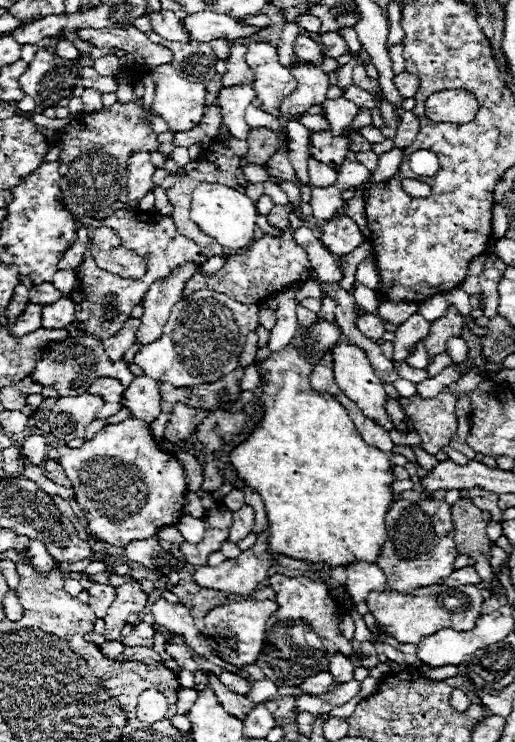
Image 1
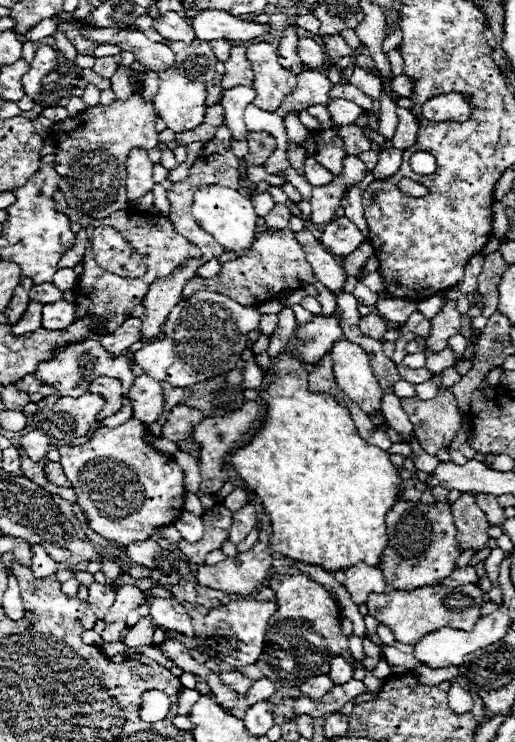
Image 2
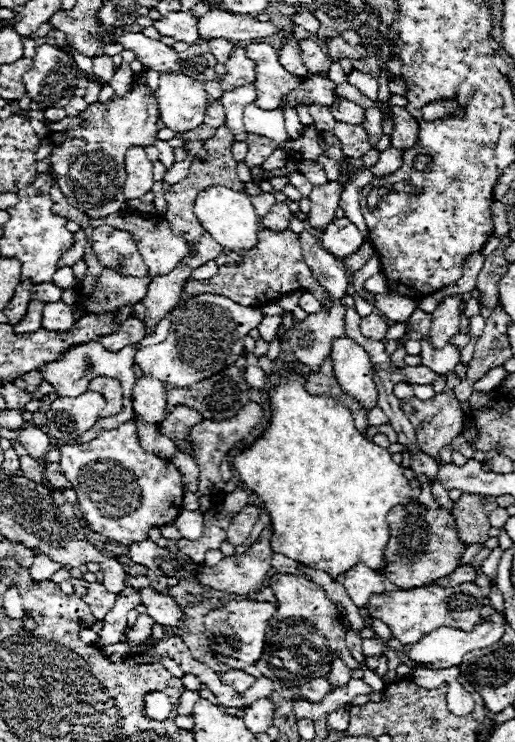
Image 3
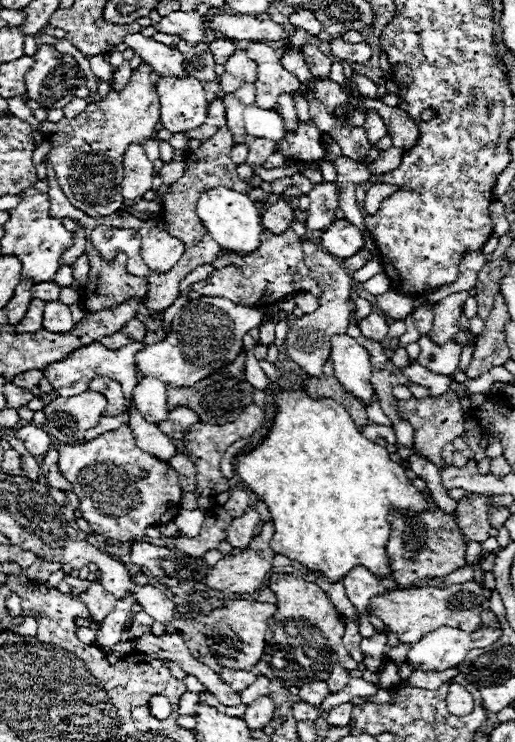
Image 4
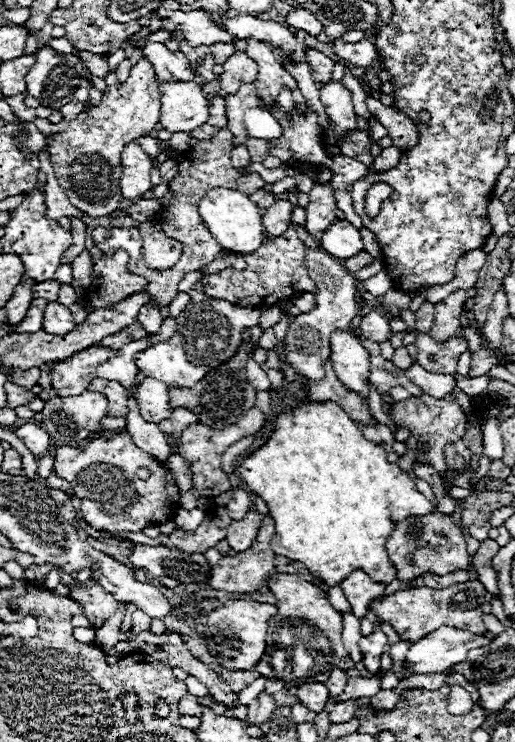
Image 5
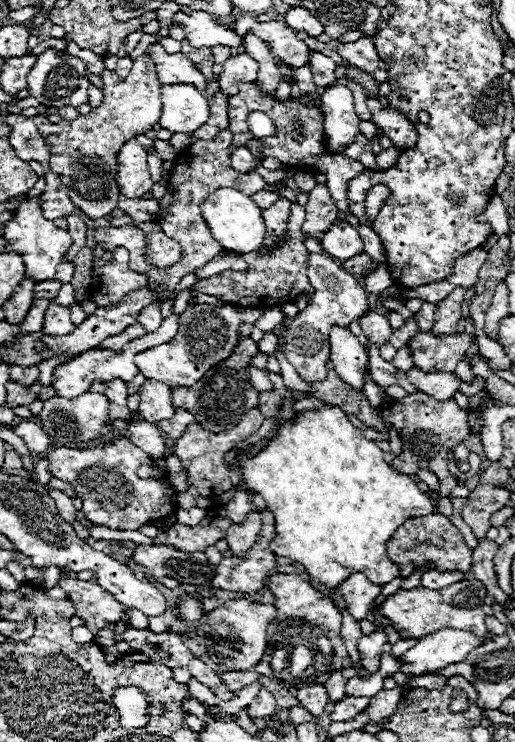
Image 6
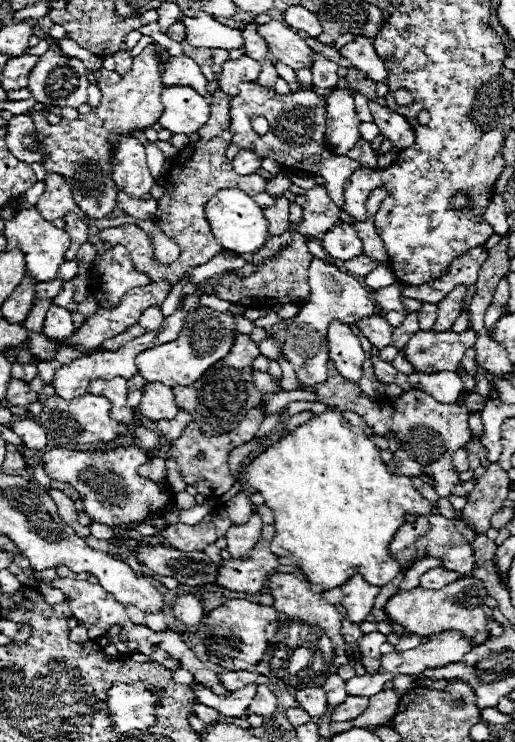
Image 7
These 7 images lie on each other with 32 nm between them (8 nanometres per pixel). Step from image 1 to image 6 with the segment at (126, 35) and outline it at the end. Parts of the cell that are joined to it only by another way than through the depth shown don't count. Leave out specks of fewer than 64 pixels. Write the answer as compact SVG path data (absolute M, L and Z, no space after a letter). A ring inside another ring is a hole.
M158 42L150 44L146 50L158 68L158 78L162 84L194 84L204 92L204 76L192 66L192 62L182 52L168 54Z

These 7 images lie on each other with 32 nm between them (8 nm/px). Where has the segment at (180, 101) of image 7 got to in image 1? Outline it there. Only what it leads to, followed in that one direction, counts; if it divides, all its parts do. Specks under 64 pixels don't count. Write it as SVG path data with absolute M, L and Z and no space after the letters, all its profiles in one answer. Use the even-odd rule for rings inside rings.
M172 64L150 70L156 82L154 114L164 118L172 132L186 132L200 124L204 116L204 84L188 82L176 74Z

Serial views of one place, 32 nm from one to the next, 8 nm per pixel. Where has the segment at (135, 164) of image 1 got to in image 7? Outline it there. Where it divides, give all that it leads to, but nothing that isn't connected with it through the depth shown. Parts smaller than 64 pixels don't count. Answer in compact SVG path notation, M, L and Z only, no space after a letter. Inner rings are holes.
M122 138L120 146L114 150L114 182L130 198L142 198L156 184L148 164L144 146L136 138Z

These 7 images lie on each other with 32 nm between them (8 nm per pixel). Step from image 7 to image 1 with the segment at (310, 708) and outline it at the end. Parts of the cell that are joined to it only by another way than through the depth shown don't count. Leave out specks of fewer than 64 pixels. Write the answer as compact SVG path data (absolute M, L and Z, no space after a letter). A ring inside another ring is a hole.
M324 670L324 672L318 672L318 674L310 676L310 678L306 678L306 680L300 684L300 688L302 688L302 692L308 692L308 694L314 694L314 696L320 696L320 694L328 692L332 684L334 684L334 680L332 680L330 672Z

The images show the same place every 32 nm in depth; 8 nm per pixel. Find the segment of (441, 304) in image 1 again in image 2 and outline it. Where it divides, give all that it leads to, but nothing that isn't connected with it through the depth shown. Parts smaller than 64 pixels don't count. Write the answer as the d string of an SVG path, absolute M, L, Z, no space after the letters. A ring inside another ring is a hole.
M430 296L430 298L422 300L422 302L418 302L418 310L420 310L426 318L432 320L432 318L444 308L444 304L446 304L446 300L442 300L440 296Z

